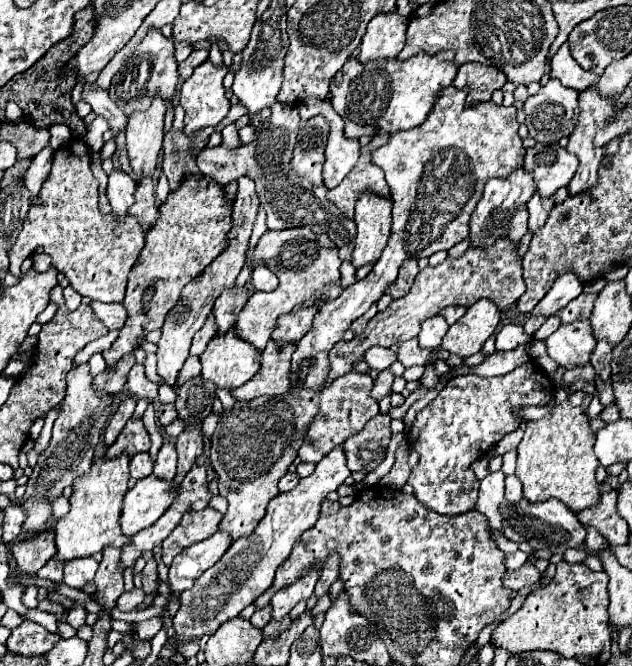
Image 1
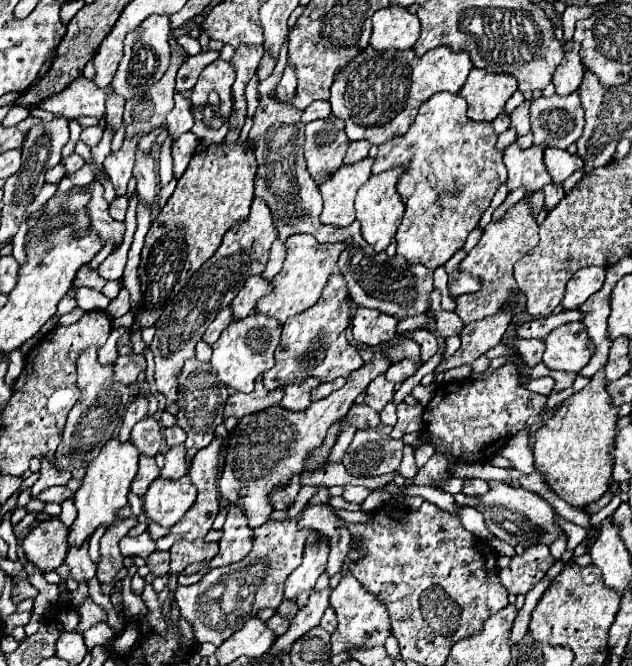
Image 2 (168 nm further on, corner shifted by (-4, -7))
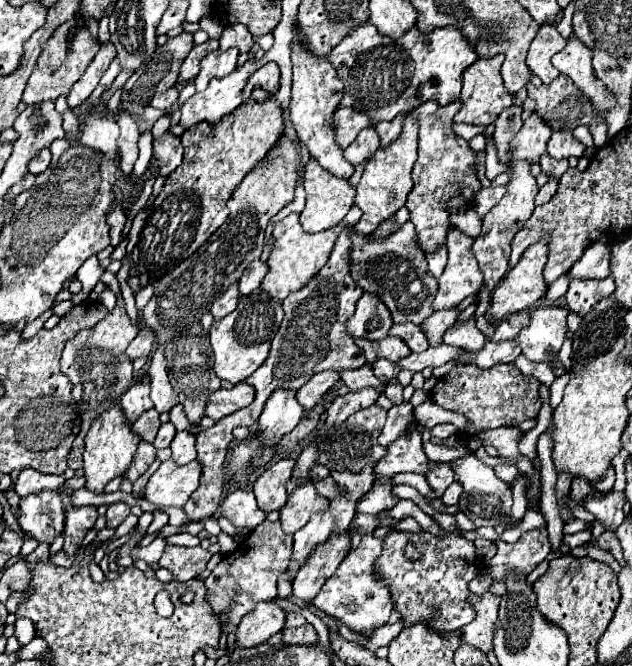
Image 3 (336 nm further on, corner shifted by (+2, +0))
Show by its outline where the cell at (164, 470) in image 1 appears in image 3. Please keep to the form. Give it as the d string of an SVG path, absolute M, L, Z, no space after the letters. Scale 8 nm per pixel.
M177 432L173 442L171 442L171 452L173 452L173 460L179 466L189 464L197 456L197 452L195 452L195 436L191 432Z

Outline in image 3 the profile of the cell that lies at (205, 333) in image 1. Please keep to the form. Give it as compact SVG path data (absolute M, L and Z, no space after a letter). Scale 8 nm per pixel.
M237 284L229 286L227 292L223 296L219 296L213 306L211 306L211 314L215 320L221 320L225 314L233 312L237 308L237 300L239 300L239 292L237 292Z

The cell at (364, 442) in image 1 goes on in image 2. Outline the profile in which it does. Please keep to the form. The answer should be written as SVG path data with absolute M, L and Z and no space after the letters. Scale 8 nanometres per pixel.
M391 425L359 429L347 447L343 465L353 477L375 477L399 469L403 457L403 441L391 439Z

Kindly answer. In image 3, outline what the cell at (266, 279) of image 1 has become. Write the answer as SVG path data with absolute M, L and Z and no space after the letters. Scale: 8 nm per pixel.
M255 260L253 264L249 264L249 268L243 272L241 280L239 280L239 294L241 296L249 296L251 292L255 292L263 280L267 272L267 264L261 260Z

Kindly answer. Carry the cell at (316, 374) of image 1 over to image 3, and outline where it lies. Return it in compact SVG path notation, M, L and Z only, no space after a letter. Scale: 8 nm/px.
M325 370L325 372L315 374L305 386L301 386L301 390L297 390L297 400L299 400L299 404L309 410L309 408L311 408L313 404L317 404L317 400L319 400L327 390L331 390L337 382L339 382L339 372L335 372L335 370Z

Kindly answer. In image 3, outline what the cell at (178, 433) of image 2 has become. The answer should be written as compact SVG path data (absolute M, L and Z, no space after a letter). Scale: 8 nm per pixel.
M165 422L165 424L161 424L153 446L155 446L155 448L169 448L173 436L175 436L175 426L173 426L171 422Z

